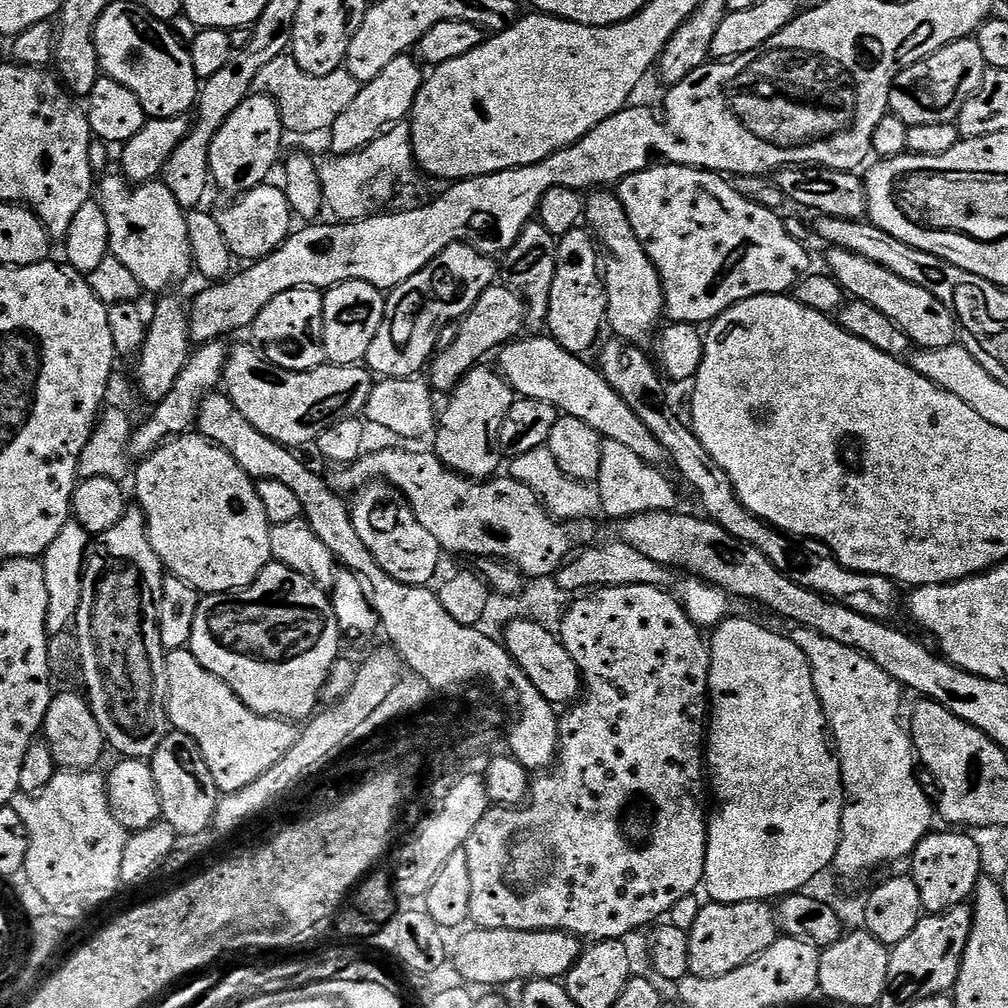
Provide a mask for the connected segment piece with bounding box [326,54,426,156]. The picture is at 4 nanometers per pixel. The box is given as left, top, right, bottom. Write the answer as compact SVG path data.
M405 54L394 58L394 62L390 62L390 66L382 70L382 74L378 74L378 78L363 85L358 98L350 102L349 108L338 117L338 122L334 122L334 126L327 133L326 139L332 143L331 151L338 156L357 152L370 142L374 142L374 138L381 136L393 124L407 121L418 90L424 85L426 79L425 73L422 74L420 71L422 65L419 59L415 55Z

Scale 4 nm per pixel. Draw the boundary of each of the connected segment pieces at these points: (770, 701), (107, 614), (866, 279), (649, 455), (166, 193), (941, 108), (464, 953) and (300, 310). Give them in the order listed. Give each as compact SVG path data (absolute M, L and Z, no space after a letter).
M725 618L723 622L717 624L710 636L710 651L712 661L710 662L710 674L708 675L708 694L710 697L710 723L706 728L706 772L710 777L710 792L716 795L716 813L711 813L708 822L708 845L706 846L706 862L704 863L704 878L702 881L703 891L708 891L707 899L717 904L733 904L734 902L746 902L747 900L767 900L775 901L777 898L783 898L792 893L799 893L807 889L807 884L823 870L824 867L831 865L836 858L838 842L840 841L840 831L842 830L842 814L844 813L844 779L840 773L840 757L834 751L830 743L828 719L824 717L822 706L818 702L818 694L814 690L814 678L810 674L810 662L806 662L806 654L798 650L796 643L787 635L779 636L776 632L771 632L768 628L763 628L760 624L755 624L752 620L732 620Z
M139 506L125 507L122 518L91 541L84 557L81 602L74 621L80 672L88 687L87 702L92 707L94 718L98 718L98 726L102 726L107 747L129 760L151 758L170 731L166 649L162 646L156 625L156 602L165 575L166 569L150 542L148 523Z
M828 248L828 268L827 271L833 276L840 287L851 299L870 302L894 326L908 335L909 341L917 349L921 348L941 348L957 343L958 333L956 330L956 319L930 294L930 290L922 290L922 286L914 286L914 282L906 282L903 278L898 278L898 274L890 274L890 270L882 270L882 266L877 266L870 262L868 258L858 258L858 254L850 254L850 250L841 248Z
M547 334L532 336L529 340L517 338L499 349L500 365L498 371L503 376L513 393L525 400L541 400L556 408L557 413L578 418L578 422L586 422L604 440L622 442L642 462L650 466L663 465L666 453L664 447L646 430L642 418L622 402L622 398L606 382L599 367L587 364L587 359L581 358L577 353L567 352L558 342Z
M105 175L104 181L98 184L98 201L105 212L106 223L109 226L109 253L122 266L127 266L138 278L141 289L145 293L156 292L164 294L175 284L180 284L188 275L193 275L194 265L192 262L192 251L190 250L190 234L186 234L186 212L180 208L175 201L174 195L163 184L163 182L149 182L133 186L125 180L123 175Z
M974 38L950 42L922 62L904 68L892 79L892 86L888 89L889 113L902 118L909 128L937 122L953 123L966 104L966 98L978 90L985 67L982 50Z
M470 928L462 935L464 936L457 942L456 948L454 944L452 963L454 962L454 966L462 979L476 986L486 986L482 988L498 988L516 979L525 981L531 979L561 979L576 964L580 953L584 949L579 937L571 932L563 932L560 929L552 929L550 931L518 931L506 928Z
M295 288L278 294L274 302L258 314L250 329L251 339L257 345L269 344L272 348L281 348L284 352L267 353L267 360L291 372L314 370L325 363L324 354L324 292L318 288Z

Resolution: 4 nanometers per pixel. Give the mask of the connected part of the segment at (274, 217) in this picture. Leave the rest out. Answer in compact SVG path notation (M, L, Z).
M272 182L260 184L254 190L237 196L231 201L229 208L218 212L216 221L222 226L222 238L226 238L226 246L230 246L233 257L237 261L255 262L263 256L269 256L275 248L293 231L294 213L283 187L272 185Z

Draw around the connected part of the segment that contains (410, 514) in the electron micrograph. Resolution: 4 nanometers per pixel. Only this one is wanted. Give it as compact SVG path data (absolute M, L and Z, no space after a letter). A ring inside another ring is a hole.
M373 482L359 489L354 499L356 501L350 504L354 530L358 530L358 538L366 542L366 550L370 550L374 562L378 562L378 566L398 582L410 586L431 585L440 568L442 549L438 538L418 522L411 504L402 493L391 484Z

